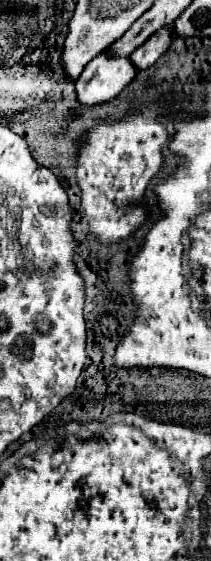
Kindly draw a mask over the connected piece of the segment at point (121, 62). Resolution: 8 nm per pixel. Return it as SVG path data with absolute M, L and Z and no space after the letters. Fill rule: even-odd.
M108 53L96 55L76 81L76 95L82 105L98 105L116 97L134 77L136 67L130 57L108 57Z

